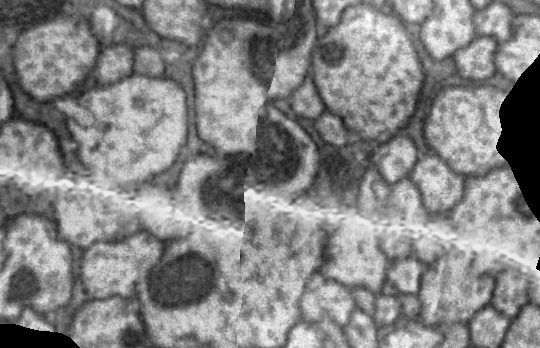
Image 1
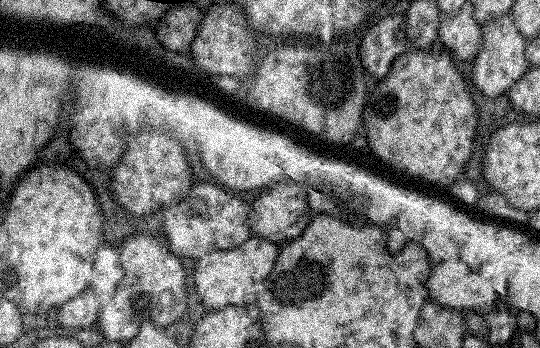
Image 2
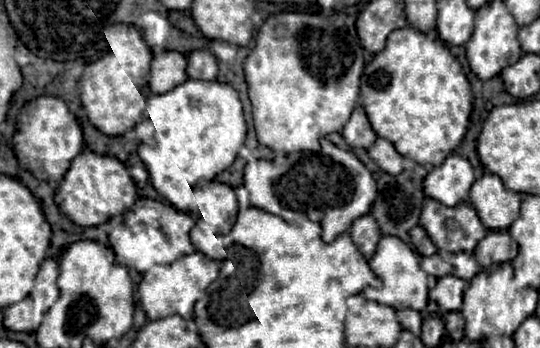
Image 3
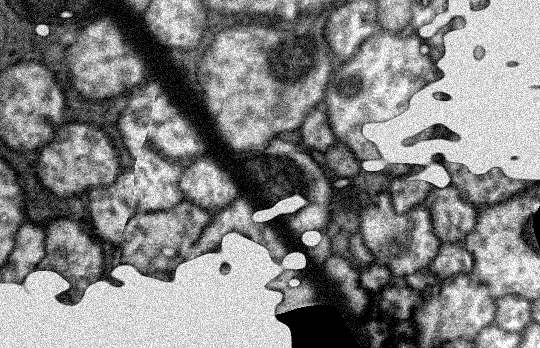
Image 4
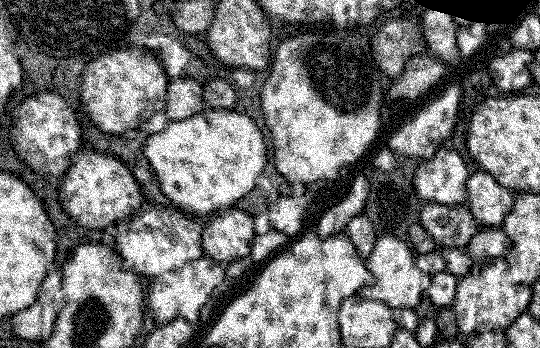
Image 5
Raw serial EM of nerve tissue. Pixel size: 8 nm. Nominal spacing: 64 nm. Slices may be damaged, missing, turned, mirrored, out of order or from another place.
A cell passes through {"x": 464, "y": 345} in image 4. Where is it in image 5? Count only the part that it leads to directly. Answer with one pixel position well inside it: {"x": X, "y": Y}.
{"x": 486, "y": 347}

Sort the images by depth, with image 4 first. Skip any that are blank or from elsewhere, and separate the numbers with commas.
4, 2, 1, 3, 5

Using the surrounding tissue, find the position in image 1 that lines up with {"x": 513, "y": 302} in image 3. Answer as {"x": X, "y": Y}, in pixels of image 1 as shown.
{"x": 470, "y": 290}

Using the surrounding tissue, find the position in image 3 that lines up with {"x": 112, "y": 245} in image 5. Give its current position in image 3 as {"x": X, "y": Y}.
{"x": 105, "y": 240}

